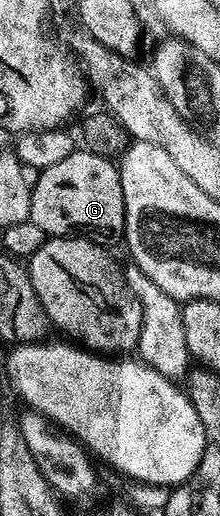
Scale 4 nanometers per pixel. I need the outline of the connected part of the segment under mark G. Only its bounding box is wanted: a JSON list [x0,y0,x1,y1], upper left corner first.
[29,149,126,249]

